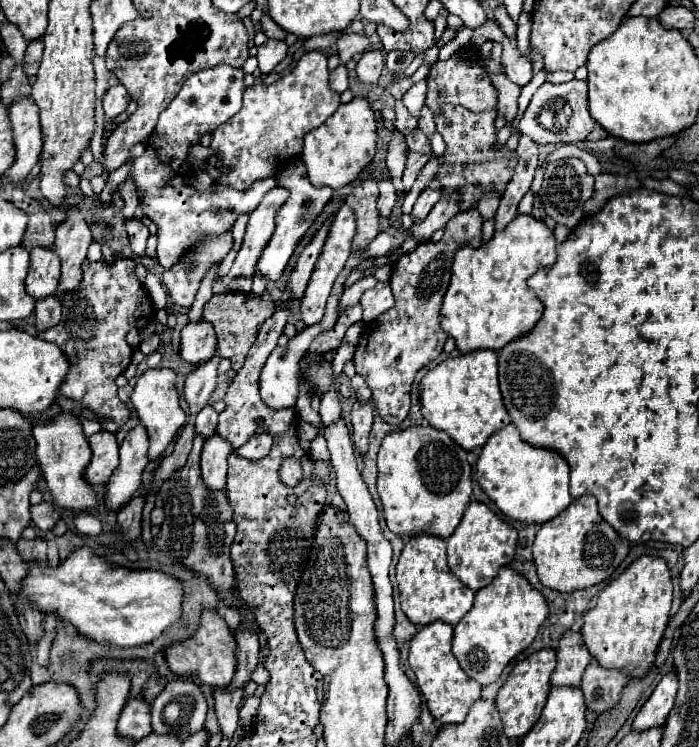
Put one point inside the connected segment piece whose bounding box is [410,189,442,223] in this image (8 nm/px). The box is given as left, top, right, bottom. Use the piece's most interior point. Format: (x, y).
(429, 198)

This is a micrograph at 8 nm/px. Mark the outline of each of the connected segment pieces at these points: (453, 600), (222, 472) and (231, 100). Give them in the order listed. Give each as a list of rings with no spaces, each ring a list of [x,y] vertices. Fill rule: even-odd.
[[[418,535],[410,539],[396,565],[396,579],[400,591],[402,611],[414,625],[430,625],[434,621],[444,621],[448,625],[456,625],[470,609],[474,601],[474,593],[466,589],[448,569],[446,565],[446,541],[432,535]]]
[[[210,437],[204,441],[202,449],[202,461],[200,461],[200,471],[202,471],[202,481],[208,489],[212,491],[222,491],[226,487],[226,457],[230,455],[230,447],[222,437]]]
[[[216,65],[190,75],[176,99],[160,115],[158,125],[146,141],[146,151],[126,161],[132,165],[128,179],[134,181],[144,215],[158,225],[158,261],[164,269],[176,265],[200,241],[230,233],[238,215],[250,213],[276,185],[274,177],[266,177],[254,181],[246,191],[216,185],[204,191],[192,189],[194,169],[186,165],[190,147],[198,145],[206,133],[212,133],[240,111],[244,89],[244,71],[228,65]]]

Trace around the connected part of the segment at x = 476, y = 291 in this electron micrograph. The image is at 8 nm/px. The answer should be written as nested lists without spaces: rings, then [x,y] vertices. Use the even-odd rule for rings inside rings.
[[[518,215],[480,249],[462,247],[452,265],[450,287],[442,303],[442,329],[456,341],[462,355],[478,349],[500,351],[534,329],[544,313],[542,301],[528,289],[526,279],[556,261],[556,241],[544,221]]]

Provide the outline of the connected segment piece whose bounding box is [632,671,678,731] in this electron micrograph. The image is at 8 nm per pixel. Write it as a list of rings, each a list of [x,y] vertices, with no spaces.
[[[666,673],[662,677],[662,681],[658,683],[656,691],[652,693],[652,697],[644,703],[644,707],[640,709],[640,713],[636,715],[632,729],[634,731],[644,731],[644,729],[652,729],[652,727],[660,727],[666,721],[666,713],[670,713],[672,705],[674,705],[674,693],[678,687],[678,679],[672,673]]]

